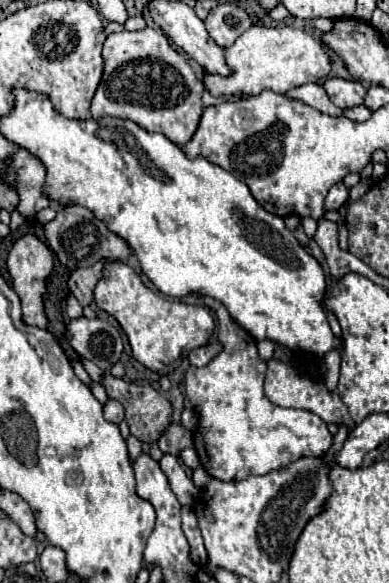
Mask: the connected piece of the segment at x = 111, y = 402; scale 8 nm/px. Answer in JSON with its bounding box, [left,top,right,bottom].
[103,399,125,423]

